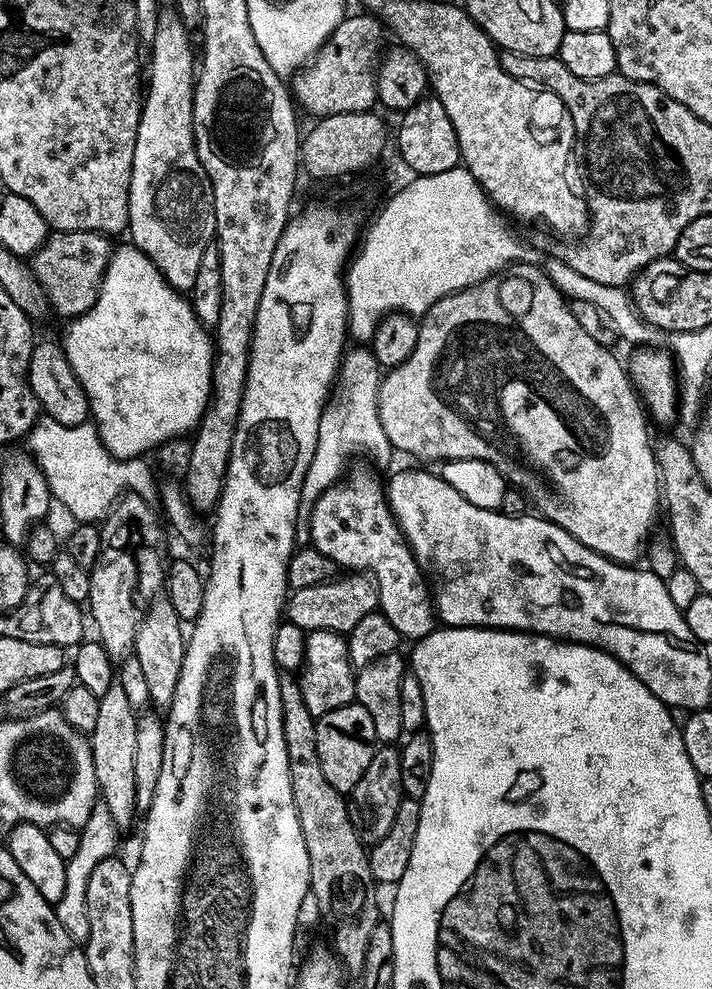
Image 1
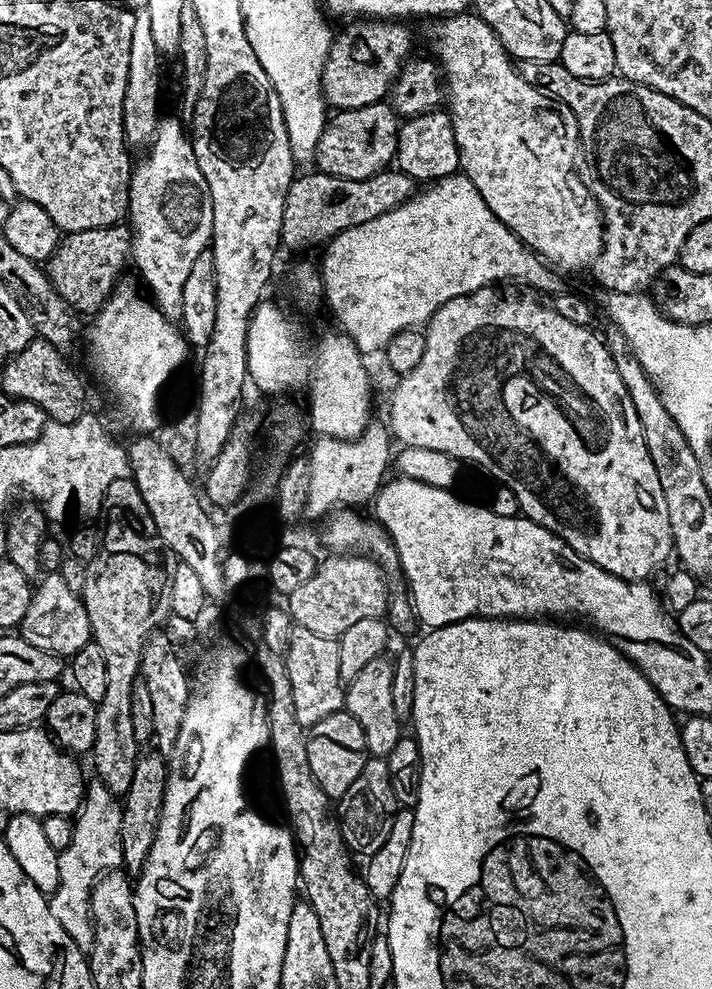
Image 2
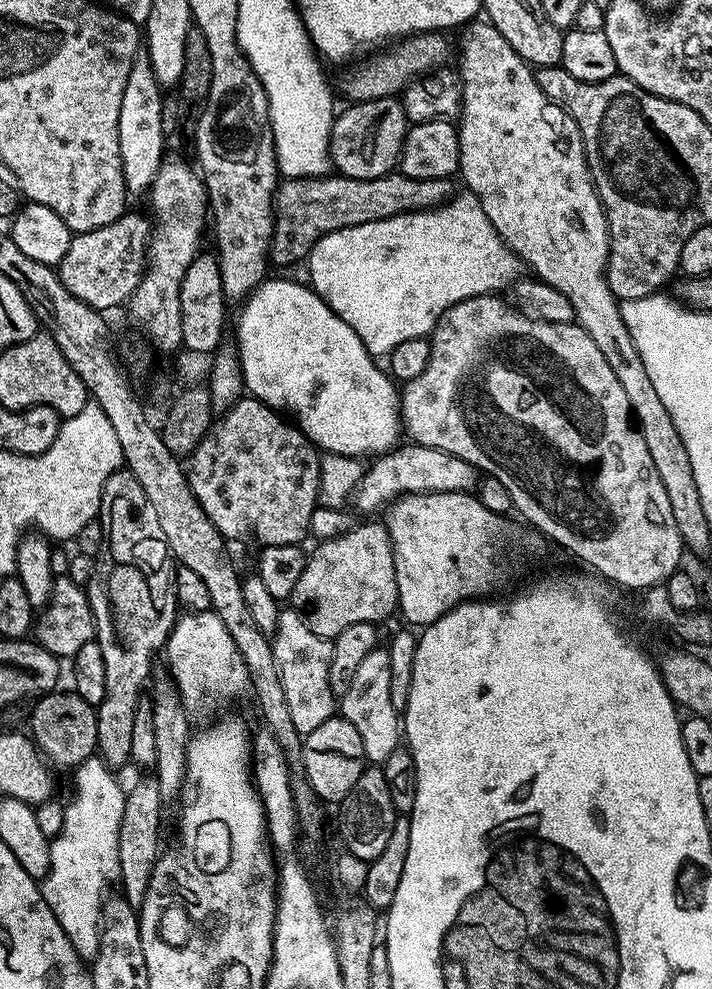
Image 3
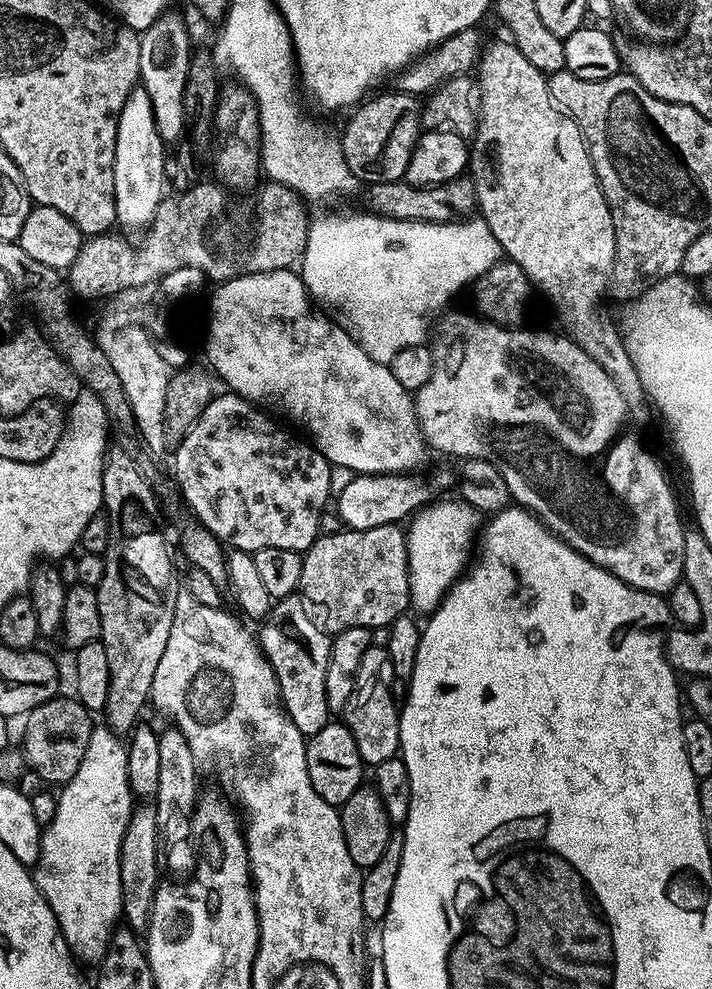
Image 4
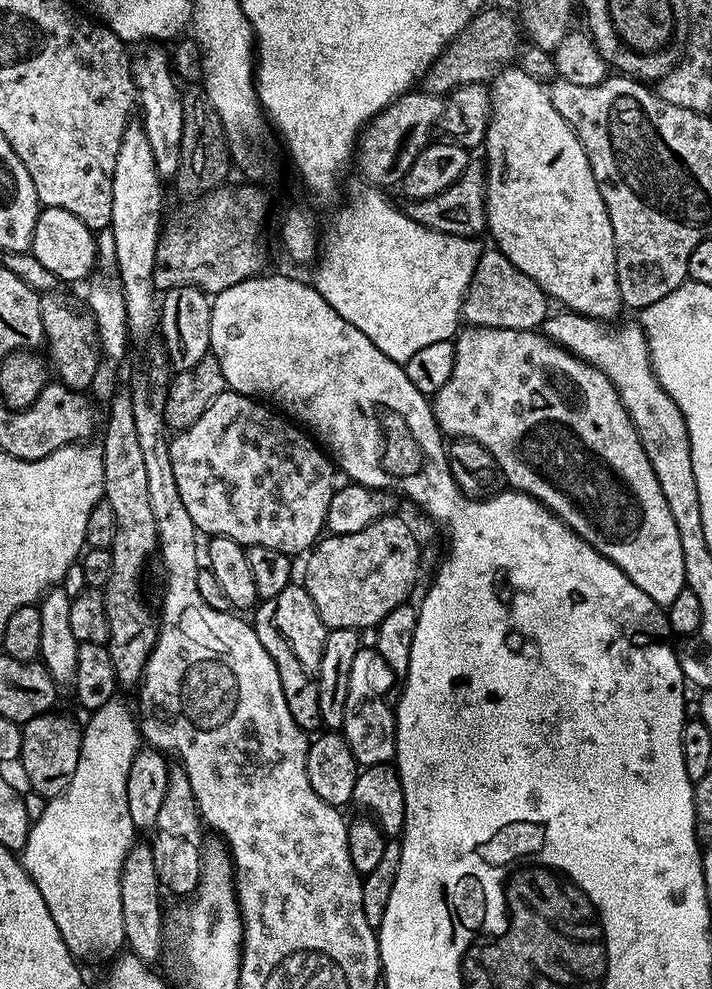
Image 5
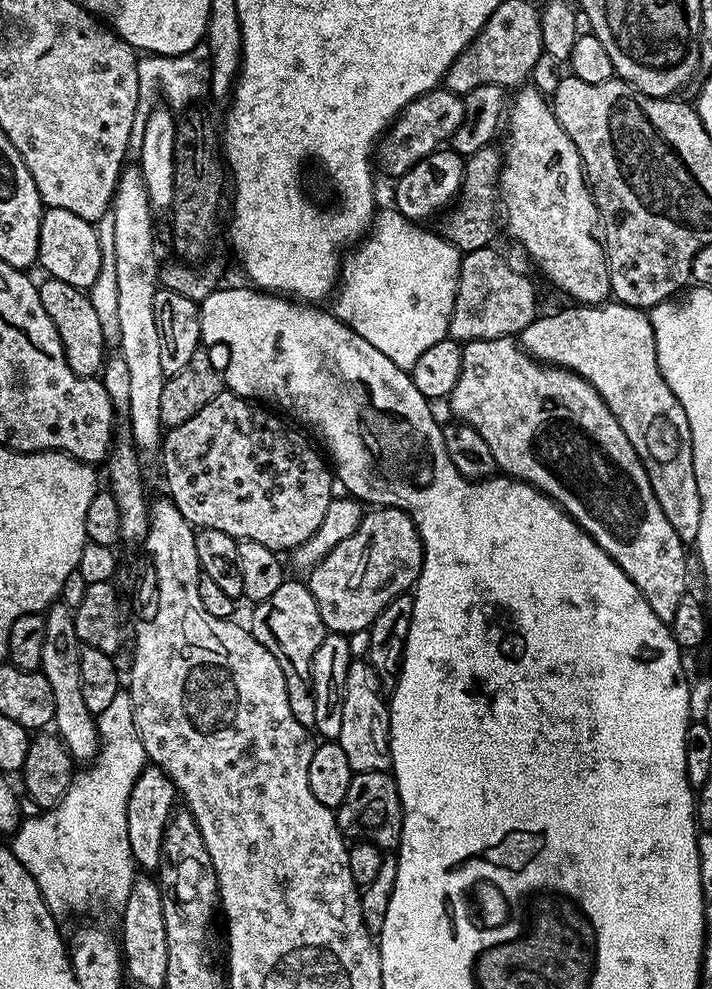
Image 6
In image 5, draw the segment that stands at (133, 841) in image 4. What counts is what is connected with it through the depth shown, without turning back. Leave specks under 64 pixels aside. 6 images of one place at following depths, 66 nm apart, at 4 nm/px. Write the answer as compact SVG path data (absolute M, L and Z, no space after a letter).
M133 843L122 868L122 926L127 951L147 962L156 962L164 948L164 908L160 905L162 881L151 843Z

